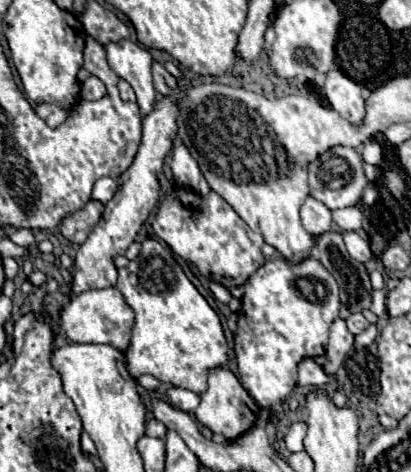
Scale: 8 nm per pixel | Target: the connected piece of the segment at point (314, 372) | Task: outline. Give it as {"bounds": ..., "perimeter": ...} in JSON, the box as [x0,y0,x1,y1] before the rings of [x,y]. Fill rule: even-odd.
{"bounds":[299,358,327,386],"perimeter":[[[311,358],[301,360],[299,364],[299,384],[301,386],[323,386],[327,382],[327,376],[319,364],[315,364]]]}

